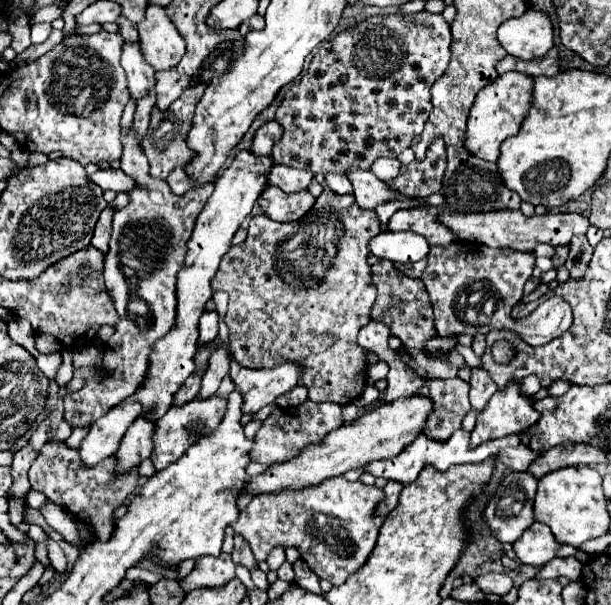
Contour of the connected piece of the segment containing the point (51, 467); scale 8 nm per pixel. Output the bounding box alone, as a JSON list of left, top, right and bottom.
[28,441,138,541]

